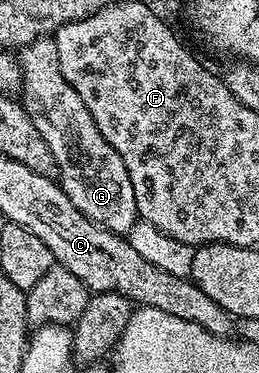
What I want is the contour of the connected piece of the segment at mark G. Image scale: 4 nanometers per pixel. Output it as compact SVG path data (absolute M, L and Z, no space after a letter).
M39 37L31 41L19 50L18 62L24 93L22 104L34 127L38 127L38 135L42 135L42 139L46 139L46 147L50 147L55 172L60 172L60 189L66 191L70 203L74 203L74 207L78 207L86 219L98 223L111 233L126 235L138 220L134 183L130 183L130 175L118 151L106 143L90 111L86 111L82 95L78 95L78 91L66 83L58 67L55 40Z

